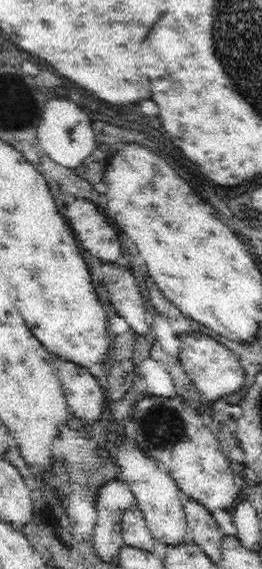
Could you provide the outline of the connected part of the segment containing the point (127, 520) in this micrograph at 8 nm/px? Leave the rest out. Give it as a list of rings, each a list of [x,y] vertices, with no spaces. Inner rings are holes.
[[[134,505],[127,509],[123,515],[122,539],[128,547],[140,551],[152,552],[154,550],[154,538],[150,534],[142,512]]]

